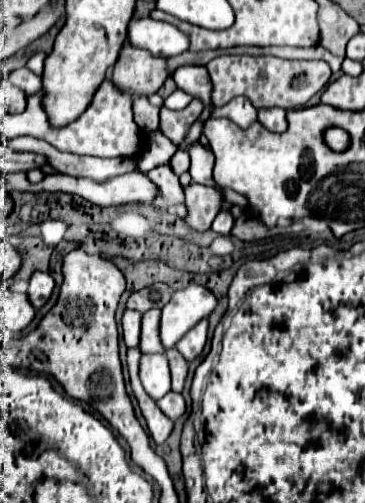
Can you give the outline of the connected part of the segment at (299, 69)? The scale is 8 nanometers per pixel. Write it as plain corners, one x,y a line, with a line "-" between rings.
221,55
207,63
209,77
213,79
213,105
223,107
233,97
245,95
251,103
259,107
283,107
297,109
303,107
317,91
321,91
331,69
325,61
285,61
279,57
251,57
251,55

